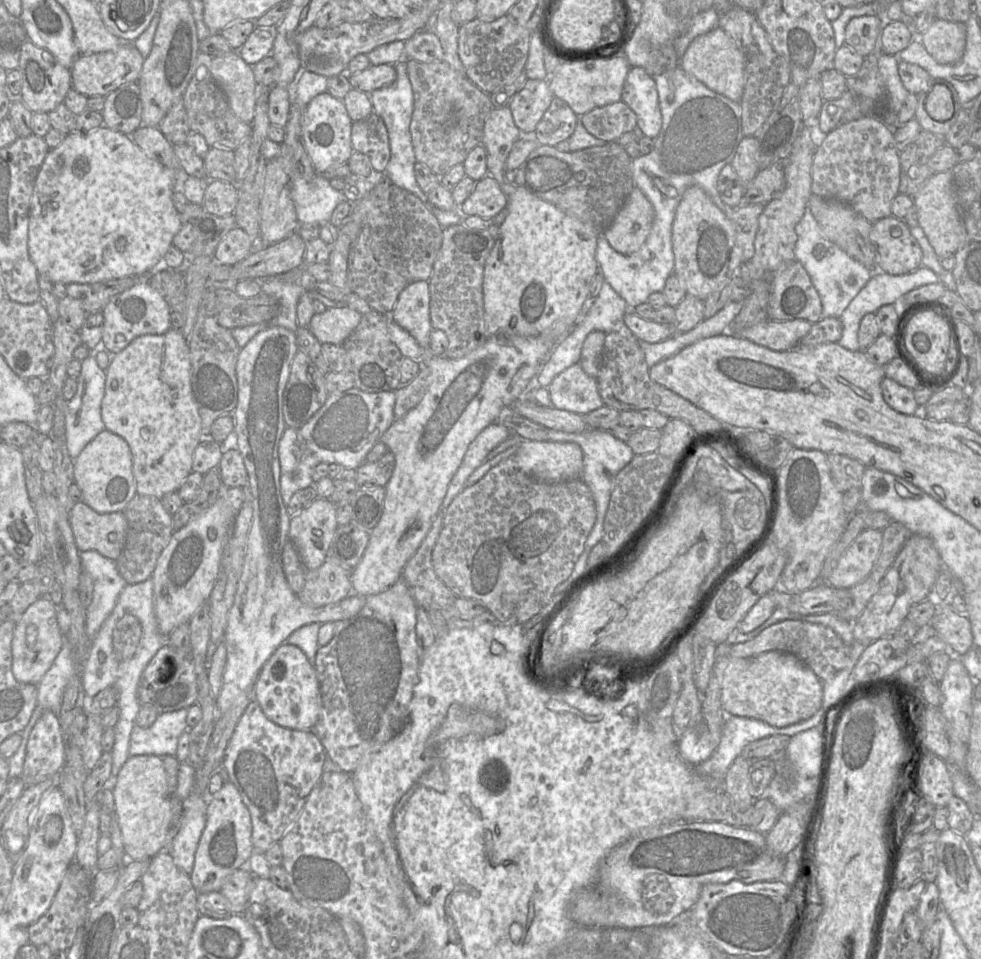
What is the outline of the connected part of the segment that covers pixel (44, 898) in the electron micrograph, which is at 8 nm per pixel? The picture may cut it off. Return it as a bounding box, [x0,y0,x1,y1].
[6,784,78,926]

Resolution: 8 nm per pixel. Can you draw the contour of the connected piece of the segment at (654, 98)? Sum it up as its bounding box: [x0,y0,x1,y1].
[621,67,662,139]

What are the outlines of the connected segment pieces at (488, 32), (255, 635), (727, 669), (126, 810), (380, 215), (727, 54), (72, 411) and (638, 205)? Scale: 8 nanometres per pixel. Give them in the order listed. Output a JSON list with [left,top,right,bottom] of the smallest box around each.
[[458,15,532,94],[215,326,365,713],[713,651,823,727],[110,754,178,860],[347,175,444,315],[680,28,745,103],[66,351,106,459],[602,187,654,255]]

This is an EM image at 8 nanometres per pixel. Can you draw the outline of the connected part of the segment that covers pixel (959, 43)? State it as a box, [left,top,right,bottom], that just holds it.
[917,19,965,64]

